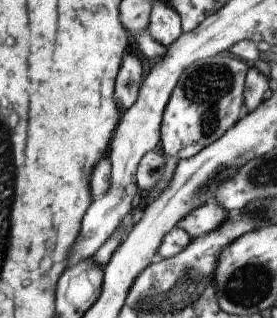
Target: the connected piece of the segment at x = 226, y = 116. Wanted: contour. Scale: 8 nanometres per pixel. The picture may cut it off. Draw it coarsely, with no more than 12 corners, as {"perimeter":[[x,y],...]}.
{"perimeter":[[247,63],[185,68],[162,114],[161,153],[191,158],[247,115]]}

